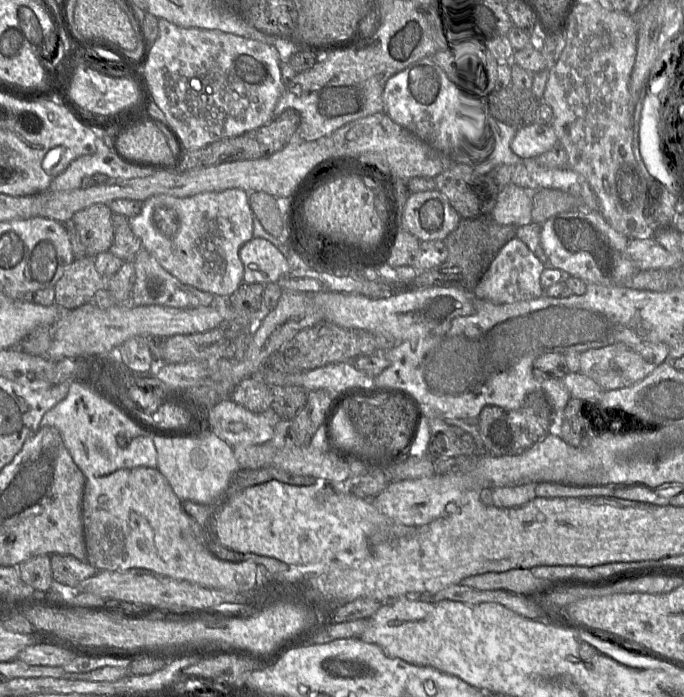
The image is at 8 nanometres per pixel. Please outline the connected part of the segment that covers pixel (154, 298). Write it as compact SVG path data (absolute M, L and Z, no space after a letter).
M145 248L140 250L132 263L135 269L135 281L130 293L130 300L133 305L155 305L173 308L195 308L216 305L216 297L213 294L179 281L167 272Z

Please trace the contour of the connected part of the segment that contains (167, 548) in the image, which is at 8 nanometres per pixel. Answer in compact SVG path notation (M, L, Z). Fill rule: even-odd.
M136 467L124 468L114 471L111 474L98 478L89 478L87 488L84 488L82 499L82 519L84 527L84 539L87 552L87 560L98 571L124 571L129 569L146 569L155 573L174 578L177 580L189 581L198 585L220 590L228 590L238 594L249 594L250 597L257 588L257 564L251 560L242 562L230 562L216 557L206 546L206 527L203 528L190 515L183 506L183 502L176 496L168 481L157 468Z

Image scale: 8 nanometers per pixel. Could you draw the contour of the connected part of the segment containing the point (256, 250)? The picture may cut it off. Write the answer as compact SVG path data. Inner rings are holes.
M253 237L239 251L243 263L243 282L277 283L291 271L286 257L268 240Z

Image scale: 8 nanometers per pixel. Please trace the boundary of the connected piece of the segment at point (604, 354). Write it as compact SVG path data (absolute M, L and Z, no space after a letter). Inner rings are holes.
M623 343L586 350L580 354L578 372L594 380L605 391L628 387L644 379L661 363L668 361L668 348L665 343L654 344L651 348L654 352L654 362L647 361Z

